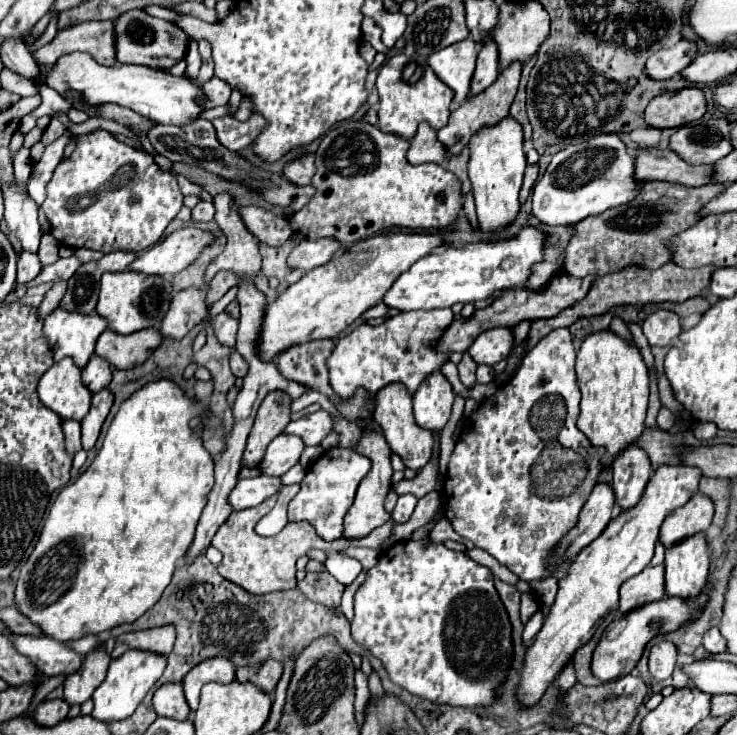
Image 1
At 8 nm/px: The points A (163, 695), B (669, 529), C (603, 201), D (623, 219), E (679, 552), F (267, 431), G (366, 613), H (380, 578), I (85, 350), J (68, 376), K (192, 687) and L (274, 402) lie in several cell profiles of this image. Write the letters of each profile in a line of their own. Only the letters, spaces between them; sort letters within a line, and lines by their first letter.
A
B
C
D
E
F L
G H
I
J
K

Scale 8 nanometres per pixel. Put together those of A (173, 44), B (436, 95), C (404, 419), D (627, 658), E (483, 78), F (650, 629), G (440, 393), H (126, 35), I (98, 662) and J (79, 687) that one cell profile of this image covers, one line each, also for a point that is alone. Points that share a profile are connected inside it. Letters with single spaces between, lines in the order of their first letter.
A H
B
C
D F
E
G
I J

